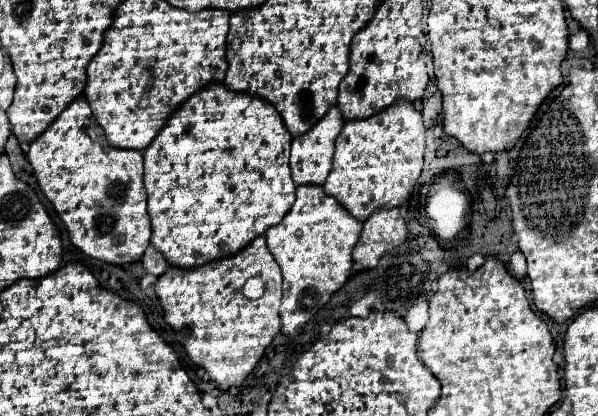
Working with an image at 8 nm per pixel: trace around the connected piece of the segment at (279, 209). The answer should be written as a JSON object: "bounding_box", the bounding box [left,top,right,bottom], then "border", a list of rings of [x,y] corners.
{"bounding_box":[143,83,295,267],"border":[[[211,83],[207,87],[203,87],[201,91],[197,91],[195,95],[191,95],[183,105],[179,105],[171,117],[167,117],[165,125],[161,127],[161,131],[155,135],[155,139],[149,143],[149,147],[143,151],[145,157],[145,189],[147,189],[147,211],[151,217],[151,227],[153,227],[153,235],[151,235],[151,243],[157,247],[157,251],[161,251],[167,259],[169,265],[177,265],[177,267],[199,267],[205,265],[213,259],[237,253],[239,249],[243,249],[247,243],[253,241],[255,235],[265,233],[271,225],[277,225],[285,213],[291,209],[293,201],[295,201],[295,183],[291,179],[291,169],[289,166],[291,148],[291,133],[283,127],[283,119],[279,117],[277,109],[267,103],[261,97],[255,97],[247,91],[231,91],[225,87],[225,83]]]}

